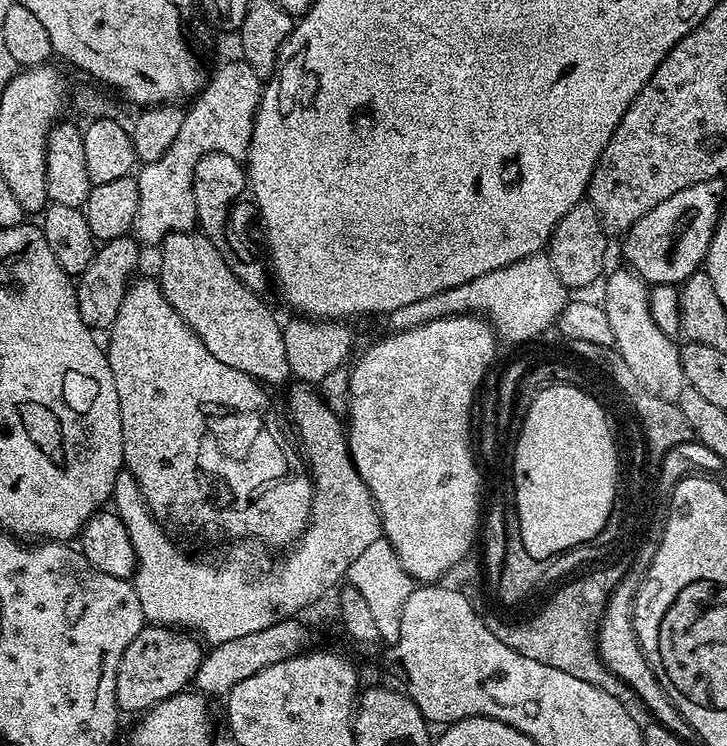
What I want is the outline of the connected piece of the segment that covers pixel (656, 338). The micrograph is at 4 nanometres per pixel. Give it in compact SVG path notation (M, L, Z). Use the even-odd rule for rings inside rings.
M629 268L621 269L607 275L604 300L602 299L604 313L610 319L610 328L614 333L615 351L645 391L654 393L664 401L677 403L682 390L687 387L679 345L673 337L659 330L650 314L651 289L648 282Z

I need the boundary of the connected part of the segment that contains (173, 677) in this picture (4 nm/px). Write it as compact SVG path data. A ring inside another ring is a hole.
M152 624L137 634L126 646L122 662L118 662L116 707L121 713L143 714L166 698L177 696L195 681L196 671L204 661L201 641L187 630L177 630L163 624Z

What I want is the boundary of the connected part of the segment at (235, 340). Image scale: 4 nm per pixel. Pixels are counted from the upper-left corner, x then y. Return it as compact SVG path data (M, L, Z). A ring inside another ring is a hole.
M172 232L159 252L161 292L218 362L242 370L264 386L289 379L281 321L276 321L275 314L260 301L263 299L233 274L203 232Z

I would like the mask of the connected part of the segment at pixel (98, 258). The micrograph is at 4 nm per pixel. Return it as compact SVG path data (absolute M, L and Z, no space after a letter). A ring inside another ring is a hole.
M131 235L119 236L97 247L90 266L86 266L86 270L75 281L78 314L88 328L111 329L112 323L118 318L118 310L122 306L122 298L128 292L130 281L137 275L135 272L140 264L140 251L141 245Z

